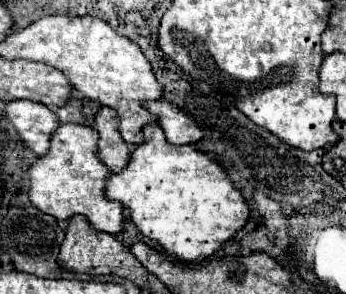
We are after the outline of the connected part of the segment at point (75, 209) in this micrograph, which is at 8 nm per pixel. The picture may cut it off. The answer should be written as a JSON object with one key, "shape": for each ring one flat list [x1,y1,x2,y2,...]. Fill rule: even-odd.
{"shape":[[62,123,52,135,48,155,40,157,30,169,30,201,56,219,84,215,96,231,118,235,124,231,126,217,122,203,110,201,104,195,110,175,112,171,98,161,98,133,88,125]]}

